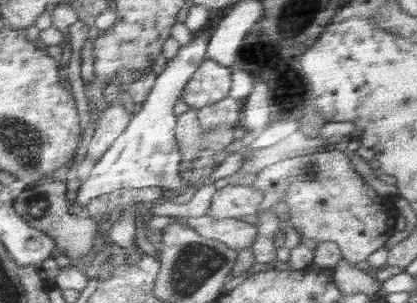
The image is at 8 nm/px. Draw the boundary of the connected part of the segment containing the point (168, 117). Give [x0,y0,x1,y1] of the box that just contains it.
[75,27,214,208]

